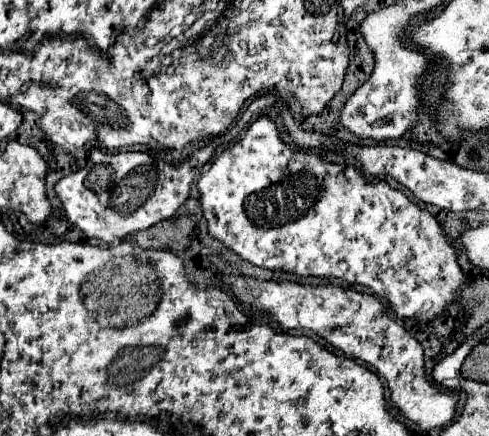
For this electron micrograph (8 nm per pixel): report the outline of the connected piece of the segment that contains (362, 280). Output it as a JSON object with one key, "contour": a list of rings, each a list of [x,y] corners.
{"contour":[[[268,115],[256,119],[242,141],[216,157],[210,171],[200,177],[198,191],[208,233],[244,261],[300,277],[338,277],[350,285],[366,285],[376,295],[386,297],[398,317],[418,317],[420,323],[428,323],[458,301],[468,283],[458,265],[456,249],[430,211],[414,205],[386,181],[370,183],[352,165],[330,163],[310,149],[294,151],[280,139],[280,131]]]}

